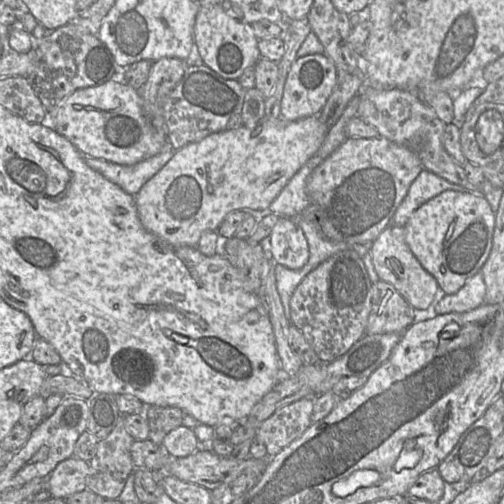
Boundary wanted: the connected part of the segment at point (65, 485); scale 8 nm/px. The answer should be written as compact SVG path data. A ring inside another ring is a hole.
M74 456L69 457L58 463L46 477L46 491L53 498L65 500L72 494L86 489L88 473L88 462Z

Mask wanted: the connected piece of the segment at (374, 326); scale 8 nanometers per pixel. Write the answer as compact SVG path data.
M377 281L371 287L371 310L368 316L367 334L403 333L415 322L415 310L389 283Z

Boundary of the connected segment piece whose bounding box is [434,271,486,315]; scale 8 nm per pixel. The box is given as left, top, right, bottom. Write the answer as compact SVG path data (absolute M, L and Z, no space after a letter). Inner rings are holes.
M479 271L469 278L455 294L441 294L437 298L434 310L437 315L448 313L465 313L485 303L486 285Z

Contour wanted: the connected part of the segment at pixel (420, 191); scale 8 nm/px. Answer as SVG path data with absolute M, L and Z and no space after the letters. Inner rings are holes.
M424 168L410 185L405 198L393 215L391 224L404 226L415 210L446 190L466 191L463 186L451 183Z

